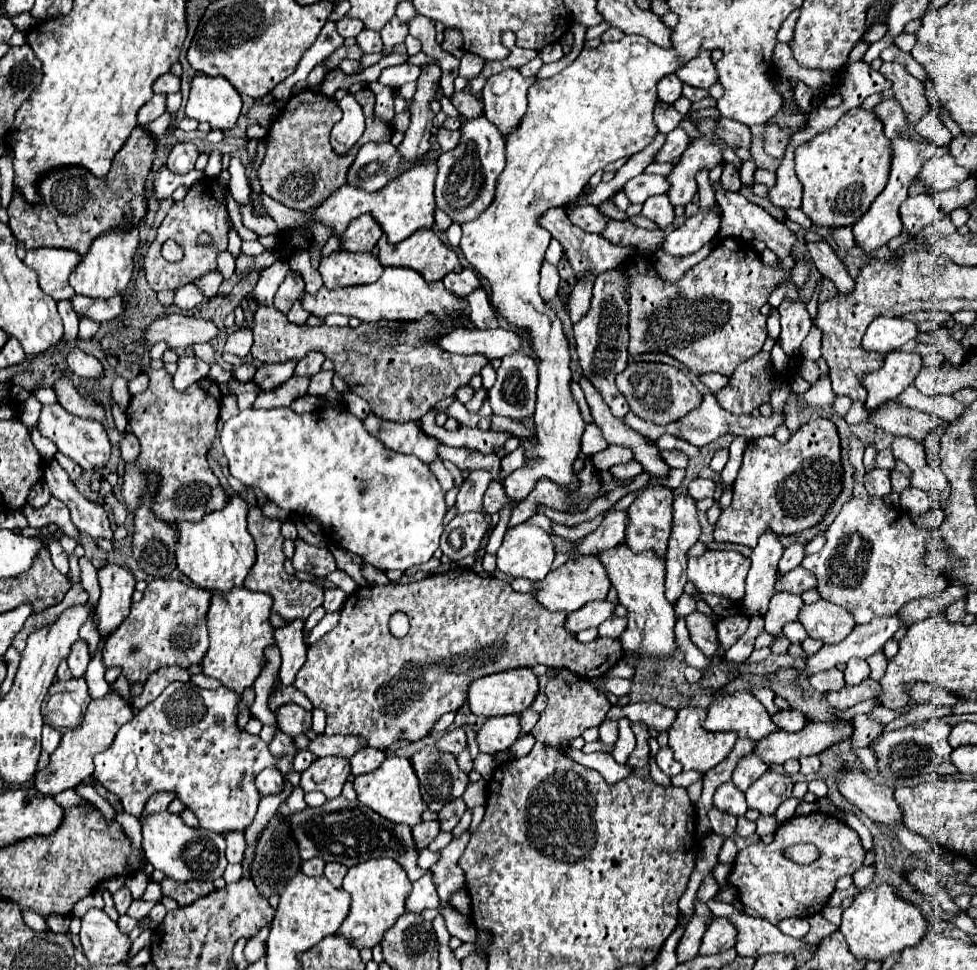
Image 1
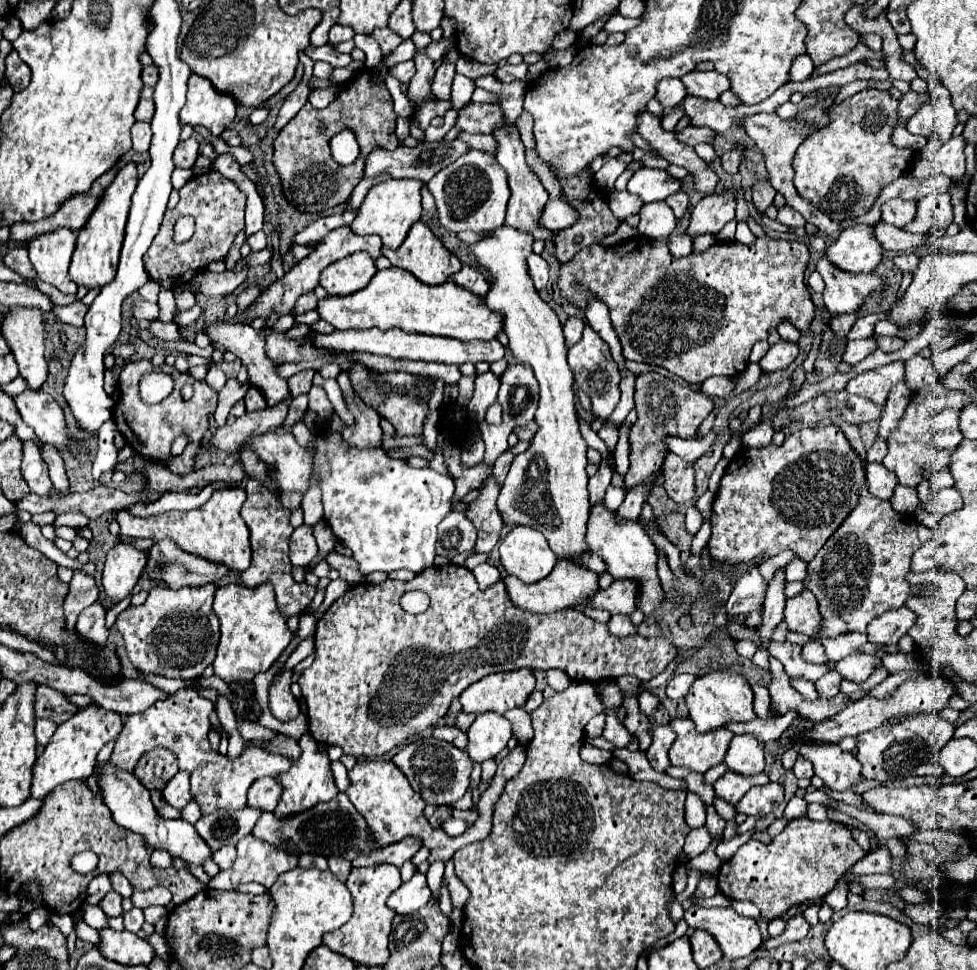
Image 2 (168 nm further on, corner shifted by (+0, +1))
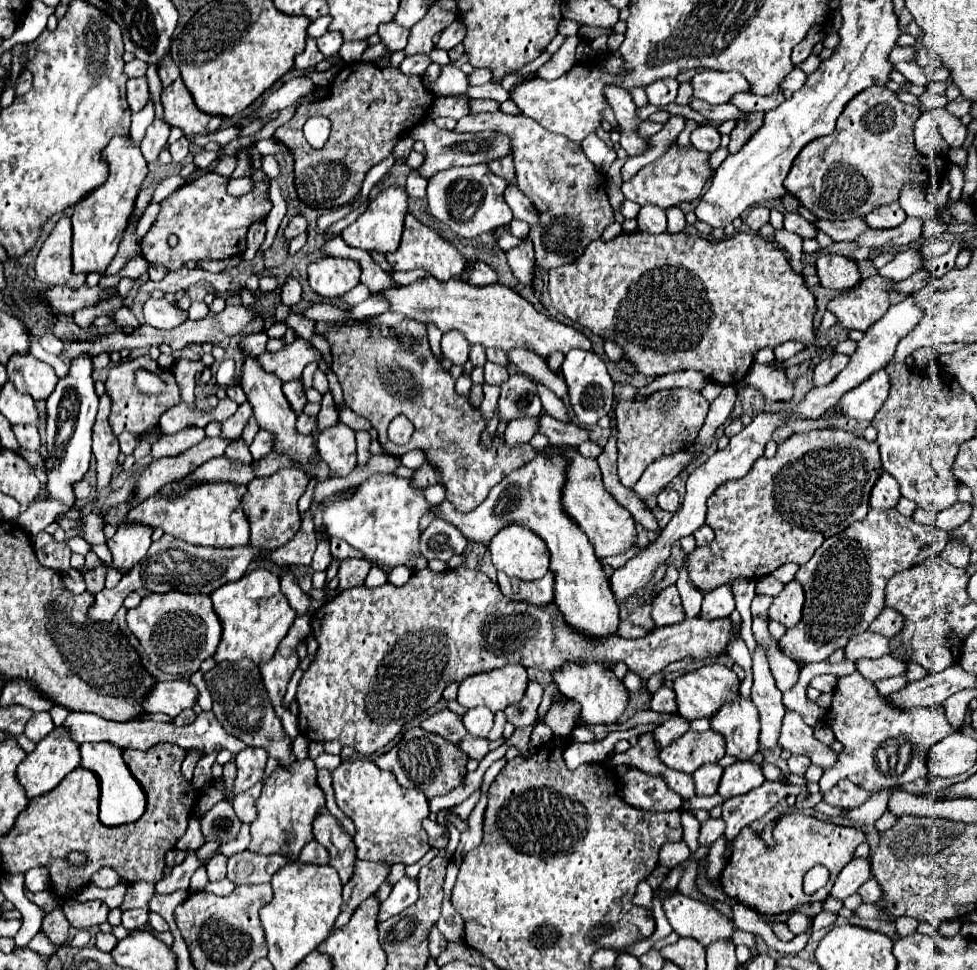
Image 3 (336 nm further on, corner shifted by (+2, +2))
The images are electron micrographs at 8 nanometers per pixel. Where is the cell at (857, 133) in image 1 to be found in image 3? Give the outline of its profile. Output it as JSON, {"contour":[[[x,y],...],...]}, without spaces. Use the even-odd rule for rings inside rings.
{"contour":[[[875,85],[861,91],[849,101],[849,105],[839,115],[835,131],[831,135],[813,139],[795,157],[793,167],[785,179],[787,191],[795,195],[819,219],[853,219],[853,217],[865,217],[875,207],[897,201],[899,191],[907,181],[929,185],[931,177],[928,171],[937,169],[938,172],[945,173],[948,162],[946,156],[924,156],[915,149],[913,123],[917,121],[917,117],[919,109],[915,105],[901,103],[897,95],[887,87]]]}

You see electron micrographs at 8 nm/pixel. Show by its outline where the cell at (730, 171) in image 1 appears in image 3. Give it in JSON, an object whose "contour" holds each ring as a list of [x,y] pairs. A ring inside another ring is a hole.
{"contour":[[[749,113],[745,121],[739,121],[737,127],[731,131],[731,141],[729,141],[729,153],[737,153],[749,139],[751,135],[763,125],[763,115],[765,113]]]}

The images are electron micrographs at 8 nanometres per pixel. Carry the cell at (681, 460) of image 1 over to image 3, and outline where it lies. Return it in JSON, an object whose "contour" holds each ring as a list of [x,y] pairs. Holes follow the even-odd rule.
{"contour":[[[677,371],[677,373],[669,373],[669,375],[661,375],[657,377],[653,383],[639,387],[637,395],[651,395],[659,389],[671,389],[671,387],[689,387],[693,391],[701,391],[707,385],[707,377],[699,371]]]}

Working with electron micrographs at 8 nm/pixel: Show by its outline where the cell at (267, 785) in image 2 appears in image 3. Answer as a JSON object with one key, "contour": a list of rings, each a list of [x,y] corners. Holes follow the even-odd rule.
{"contour":[[[259,781],[257,785],[253,785],[251,789],[247,789],[245,793],[239,793],[239,795],[233,799],[233,809],[235,809],[237,817],[239,817],[243,823],[255,821],[255,817],[257,817],[255,805],[257,805],[259,793],[261,793],[261,781]]]}

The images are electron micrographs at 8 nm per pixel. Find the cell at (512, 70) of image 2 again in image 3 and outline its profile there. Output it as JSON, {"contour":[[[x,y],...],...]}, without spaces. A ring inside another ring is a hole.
{"contour":[[[475,69],[475,71],[469,75],[469,83],[471,83],[471,85],[485,85],[485,83],[489,83],[489,81],[493,81],[489,69]]]}

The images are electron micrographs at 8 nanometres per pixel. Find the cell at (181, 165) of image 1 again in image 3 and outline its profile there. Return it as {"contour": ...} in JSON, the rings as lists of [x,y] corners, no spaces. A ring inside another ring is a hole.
{"contour":[[[181,137],[173,145],[169,145],[169,153],[171,153],[173,161],[177,161],[177,163],[185,161],[185,157],[189,155],[189,139],[187,137]]]}

